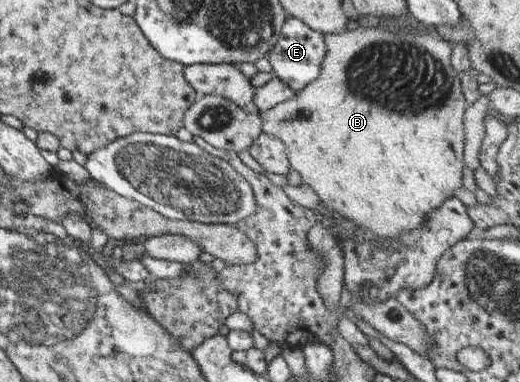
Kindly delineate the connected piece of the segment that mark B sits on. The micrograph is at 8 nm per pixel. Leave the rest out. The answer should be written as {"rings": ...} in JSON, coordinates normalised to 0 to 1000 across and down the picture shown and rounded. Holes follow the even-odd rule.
{"rings":[[[692,71],[683,76],[623,89],[625,147],[615,165],[612,199],[596,212],[583,233],[565,241],[552,264],[527,275],[521,285],[498,293],[504,343],[542,369],[558,437],[577,458],[613,516],[617,531],[642,547],[665,576],[679,581],[692,597],[708,599],[719,620],[750,623],[765,618],[771,607],[804,597],[815,586],[823,558],[850,534],[862,516],[871,513],[875,495],[887,492],[887,442],[892,429],[892,327],[888,319],[892,285],[898,270],[883,225],[883,196],[873,191],[865,168],[865,110],[838,81],[825,73],[821,81],[794,81],[788,71],[769,71],[758,84],[733,71]],[[687,170],[683,186],[671,175]]]}

